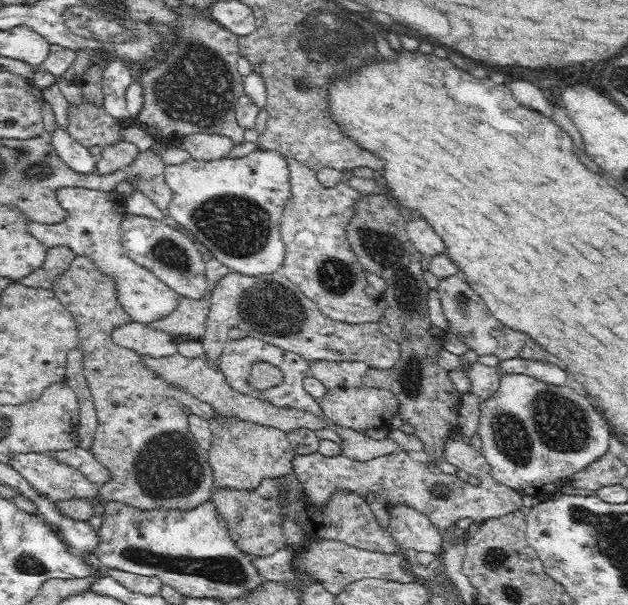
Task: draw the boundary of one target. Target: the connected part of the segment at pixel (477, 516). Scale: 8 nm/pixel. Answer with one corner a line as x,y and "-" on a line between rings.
391,449
386,455
367,462
351,461
343,455
323,457
318,451
307,455
296,453
292,462
295,478
301,483
312,507
322,507
339,489
359,493
363,497
367,493
375,493
383,496
391,505
401,502
421,511
441,532
459,519
471,519
482,525
489,519
505,517
516,510
526,512
522,494
499,483
493,483
493,489
489,491
471,487
470,483
463,483
453,474
432,471
427,464
413,460
402,449

